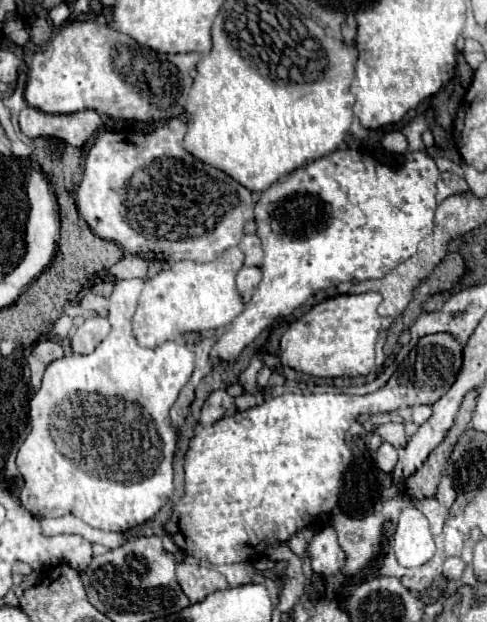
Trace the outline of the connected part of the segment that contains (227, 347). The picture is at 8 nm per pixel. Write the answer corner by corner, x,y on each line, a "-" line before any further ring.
339,149
331,155
311,161
301,169
295,169
287,177
273,183
255,203
257,235
265,253
261,265
263,279
253,299
245,305
243,313
235,317
227,331
217,339
209,357
213,361
231,363
249,343
253,343
267,327
271,327
273,321
289,317
315,291
339,285
343,281
381,279
393,267
419,253
419,241
433,231
433,211
437,209
437,177
437,165
427,153
409,153
405,165
393,171
369,155

